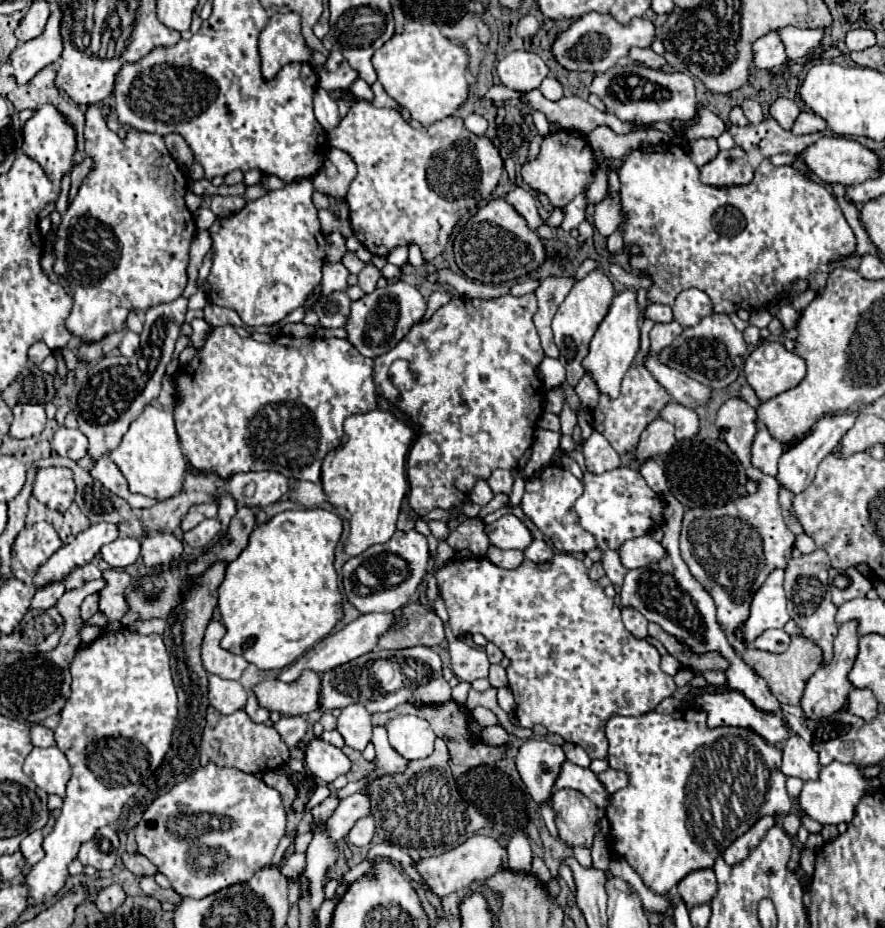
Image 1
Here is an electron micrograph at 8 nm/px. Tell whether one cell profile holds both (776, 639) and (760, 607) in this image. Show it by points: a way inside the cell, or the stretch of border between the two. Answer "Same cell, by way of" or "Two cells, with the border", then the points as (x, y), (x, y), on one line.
Two cells, with the border (751, 645), (755, 641), (755, 638), (758, 638), (763, 632), (765, 632), (765, 630), (784, 629)

